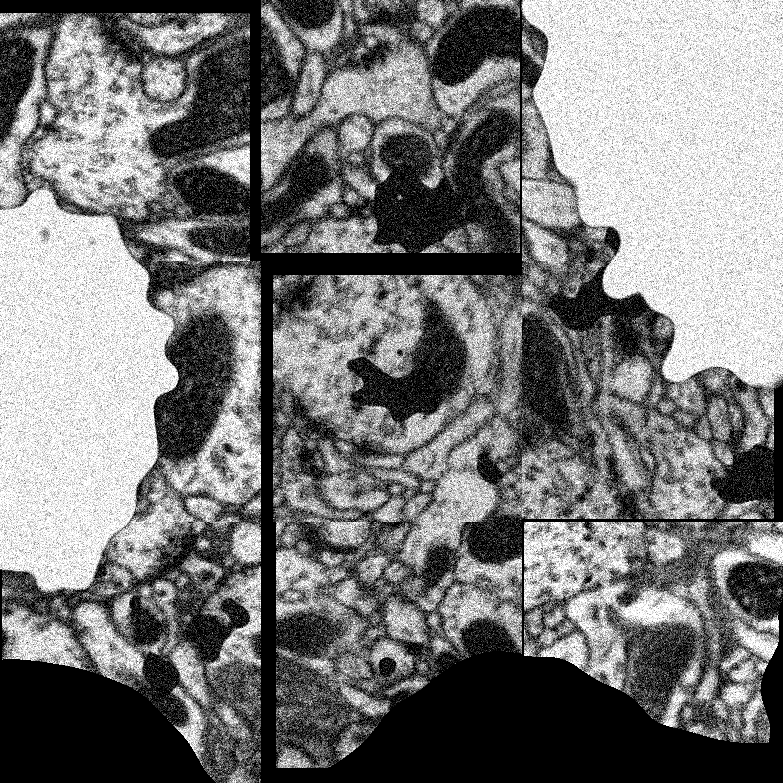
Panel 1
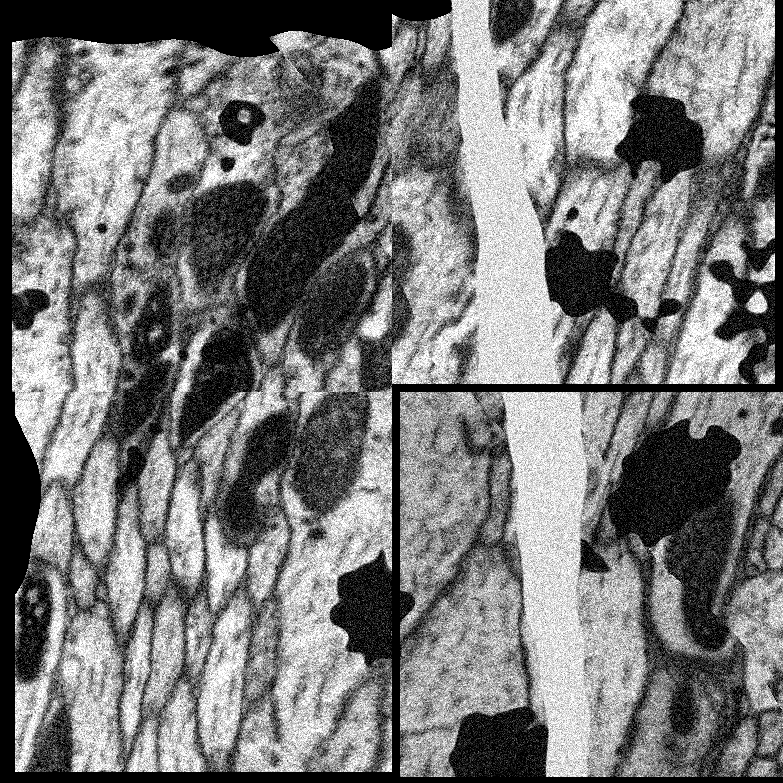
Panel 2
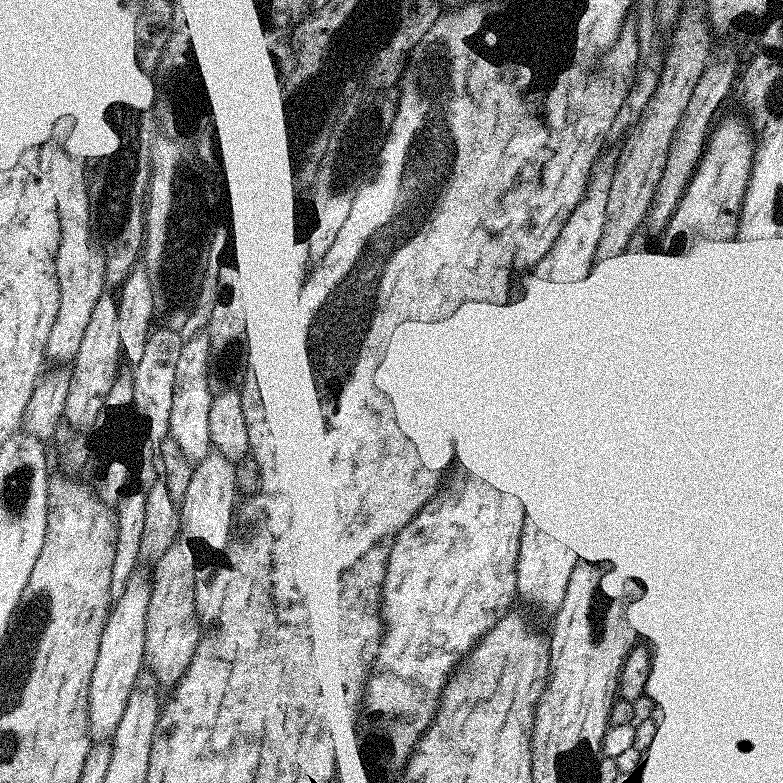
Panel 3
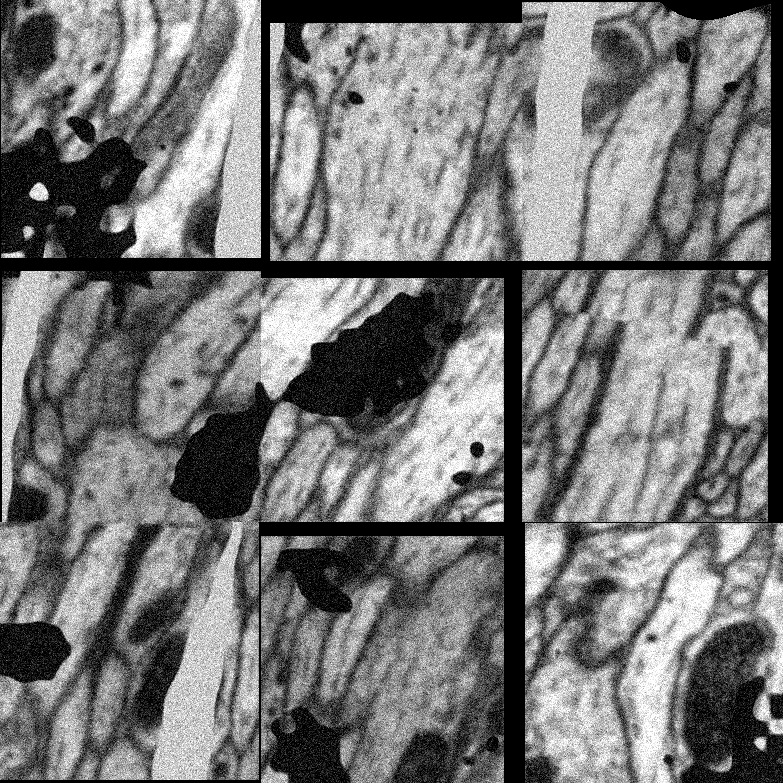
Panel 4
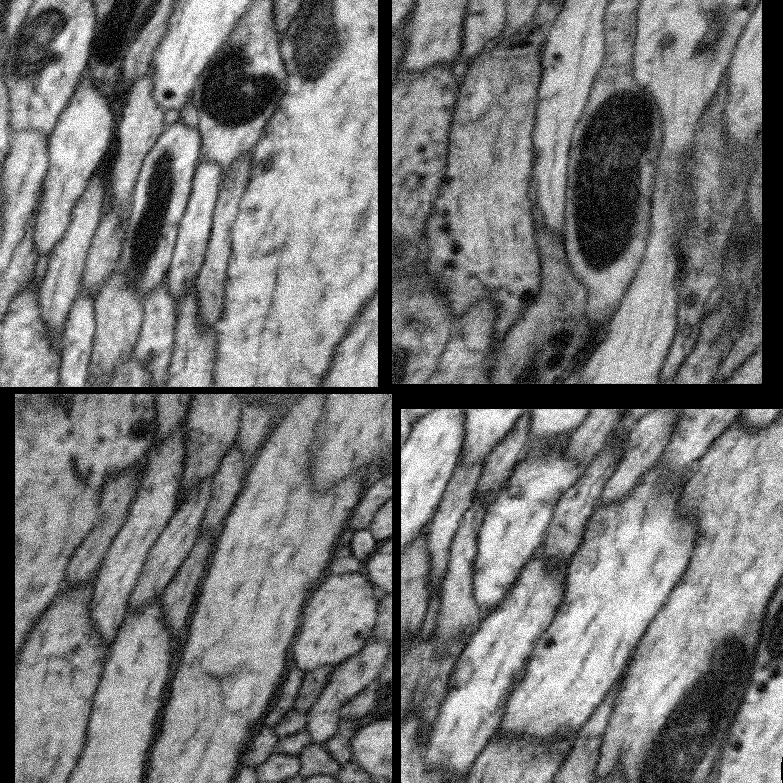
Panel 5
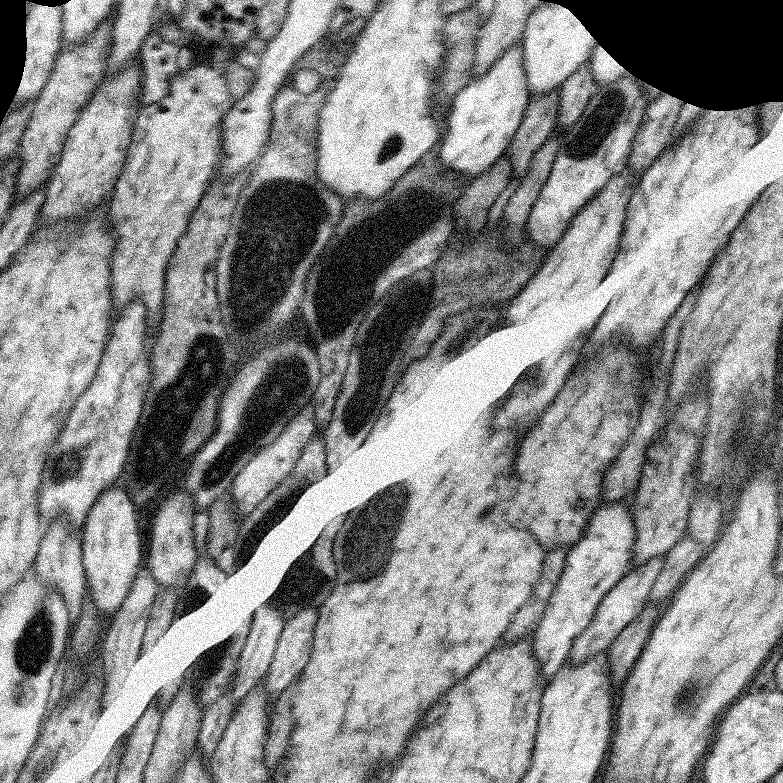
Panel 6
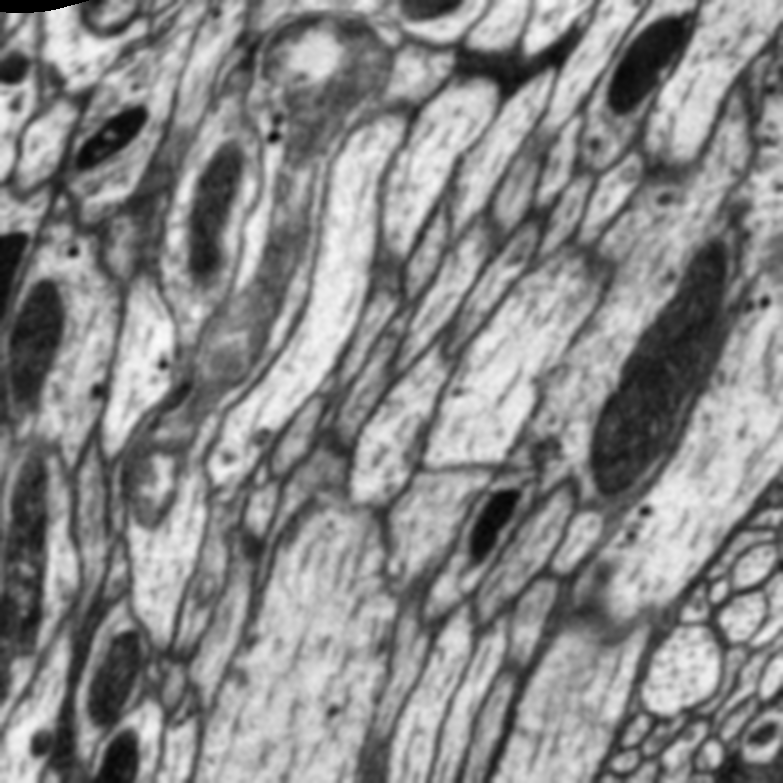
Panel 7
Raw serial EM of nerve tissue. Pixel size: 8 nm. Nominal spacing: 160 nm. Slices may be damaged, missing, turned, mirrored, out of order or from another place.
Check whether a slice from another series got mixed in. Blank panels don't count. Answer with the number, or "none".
1

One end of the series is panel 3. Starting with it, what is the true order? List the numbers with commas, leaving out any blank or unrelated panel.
3, 2, 6, 5, 4, 7

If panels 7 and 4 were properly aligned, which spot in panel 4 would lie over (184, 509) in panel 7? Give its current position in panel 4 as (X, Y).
(169, 211)

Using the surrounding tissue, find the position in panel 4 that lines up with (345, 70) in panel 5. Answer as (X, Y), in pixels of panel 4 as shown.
(113, 473)

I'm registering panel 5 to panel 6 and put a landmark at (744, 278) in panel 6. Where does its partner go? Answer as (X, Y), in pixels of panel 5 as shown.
(715, 567)

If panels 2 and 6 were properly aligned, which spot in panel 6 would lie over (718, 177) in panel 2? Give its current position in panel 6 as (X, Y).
(765, 317)

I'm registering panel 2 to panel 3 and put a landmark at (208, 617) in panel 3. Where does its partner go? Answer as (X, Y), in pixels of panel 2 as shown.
(216, 694)

